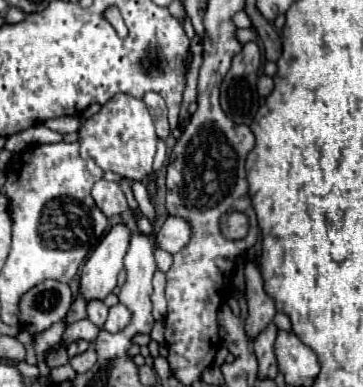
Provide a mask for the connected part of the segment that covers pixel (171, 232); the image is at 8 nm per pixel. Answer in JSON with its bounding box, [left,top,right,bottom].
[156,217,192,253]

